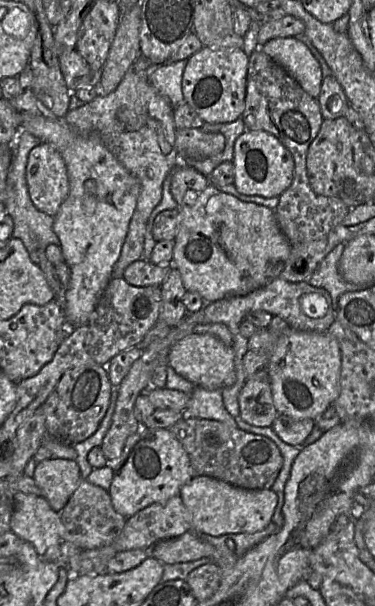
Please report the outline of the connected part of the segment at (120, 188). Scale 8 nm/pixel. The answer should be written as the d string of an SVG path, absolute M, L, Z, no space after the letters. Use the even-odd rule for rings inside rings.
M21 114L20 131L27 131L52 145L66 164L69 194L54 216L53 231L60 240L64 262L70 270L62 309L67 324L78 328L89 320L111 279L137 206L141 185L97 135L79 133L63 119Z

